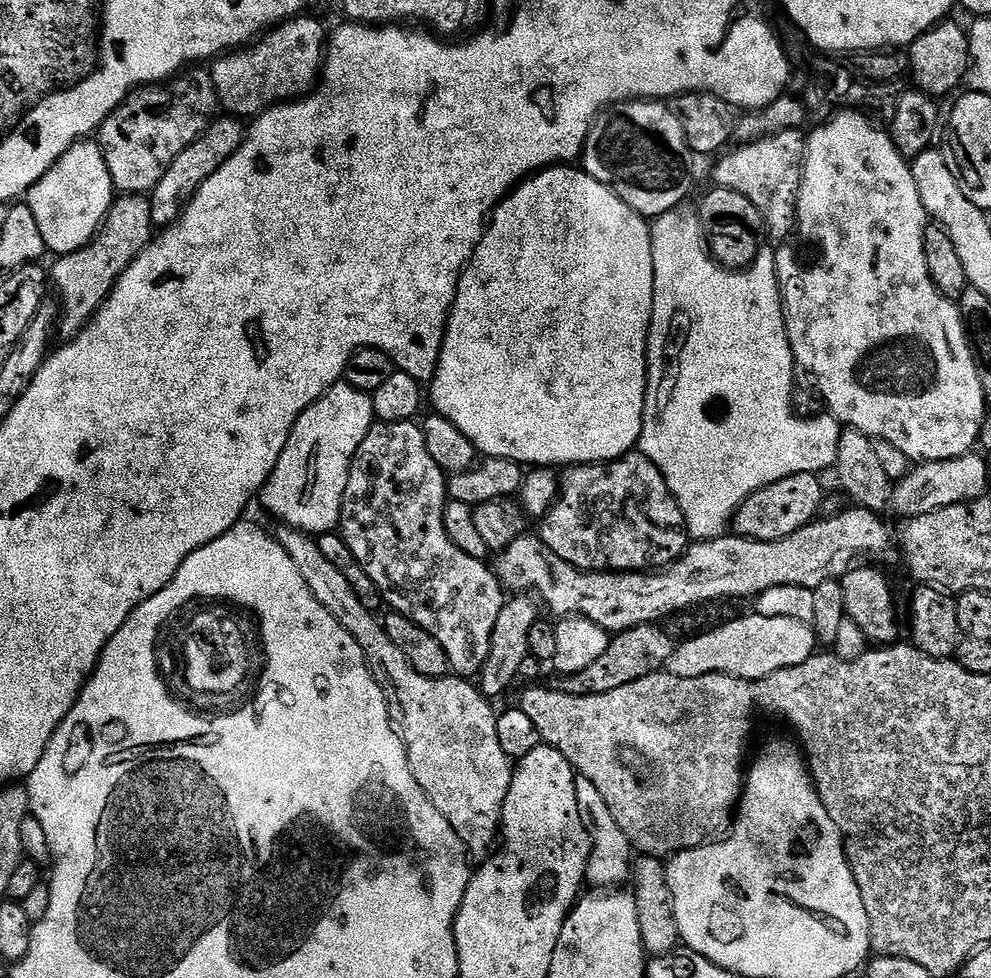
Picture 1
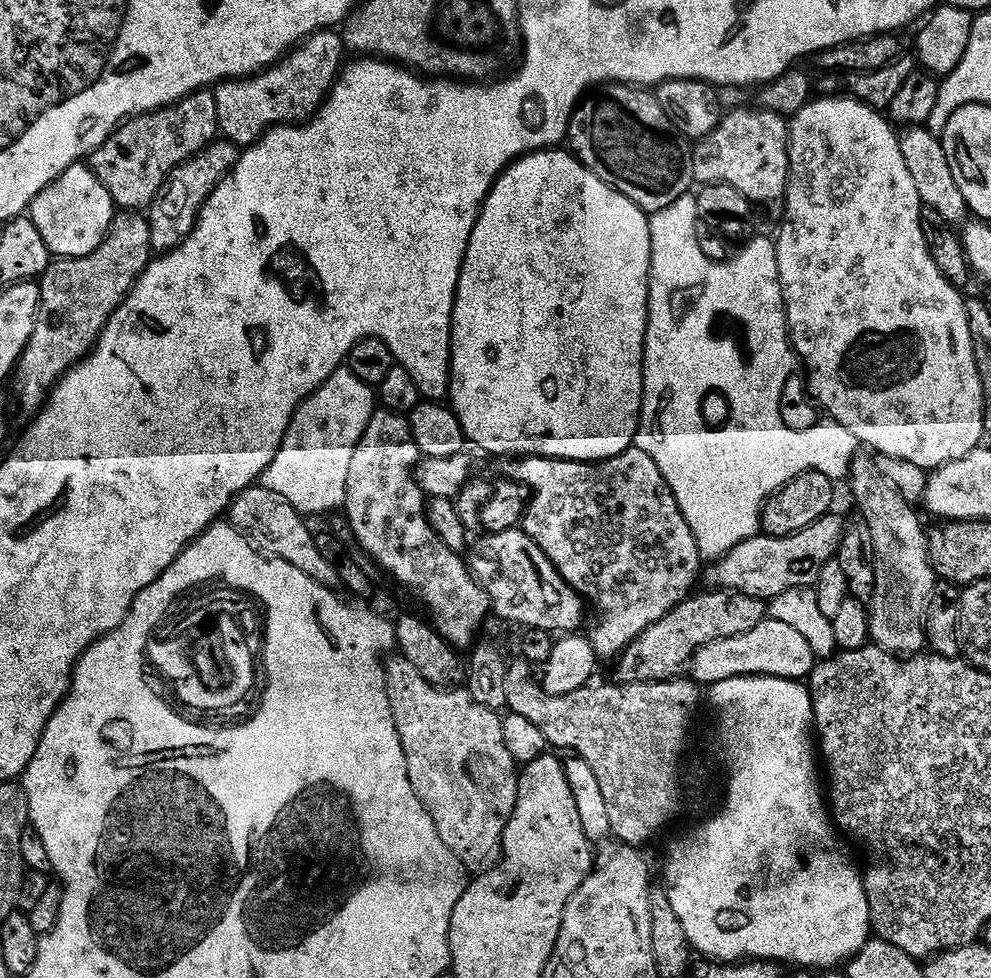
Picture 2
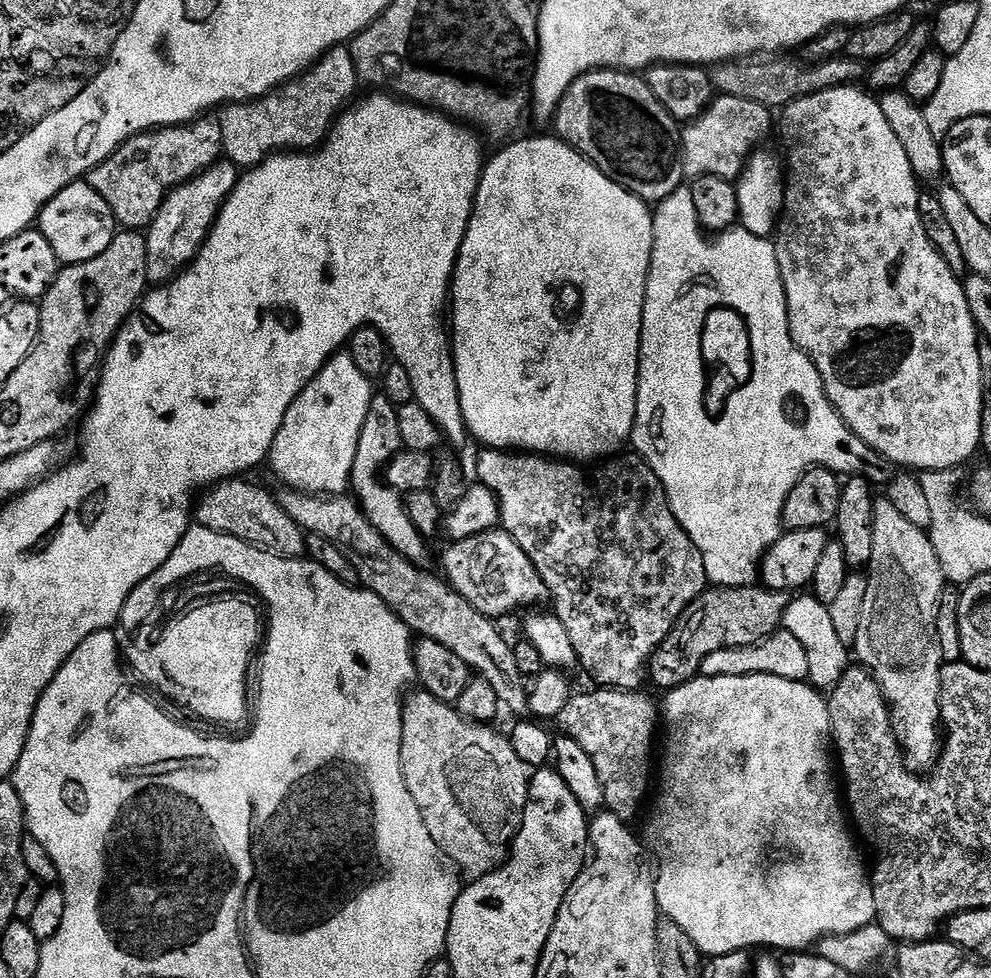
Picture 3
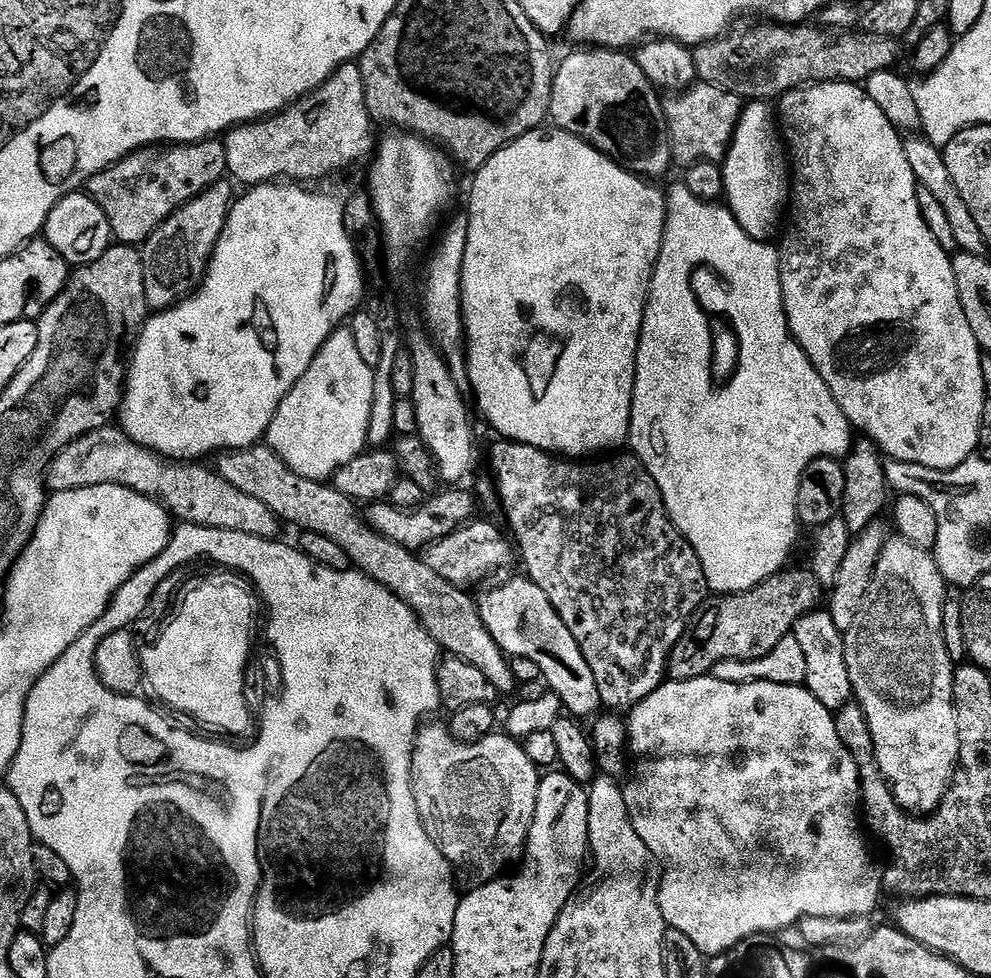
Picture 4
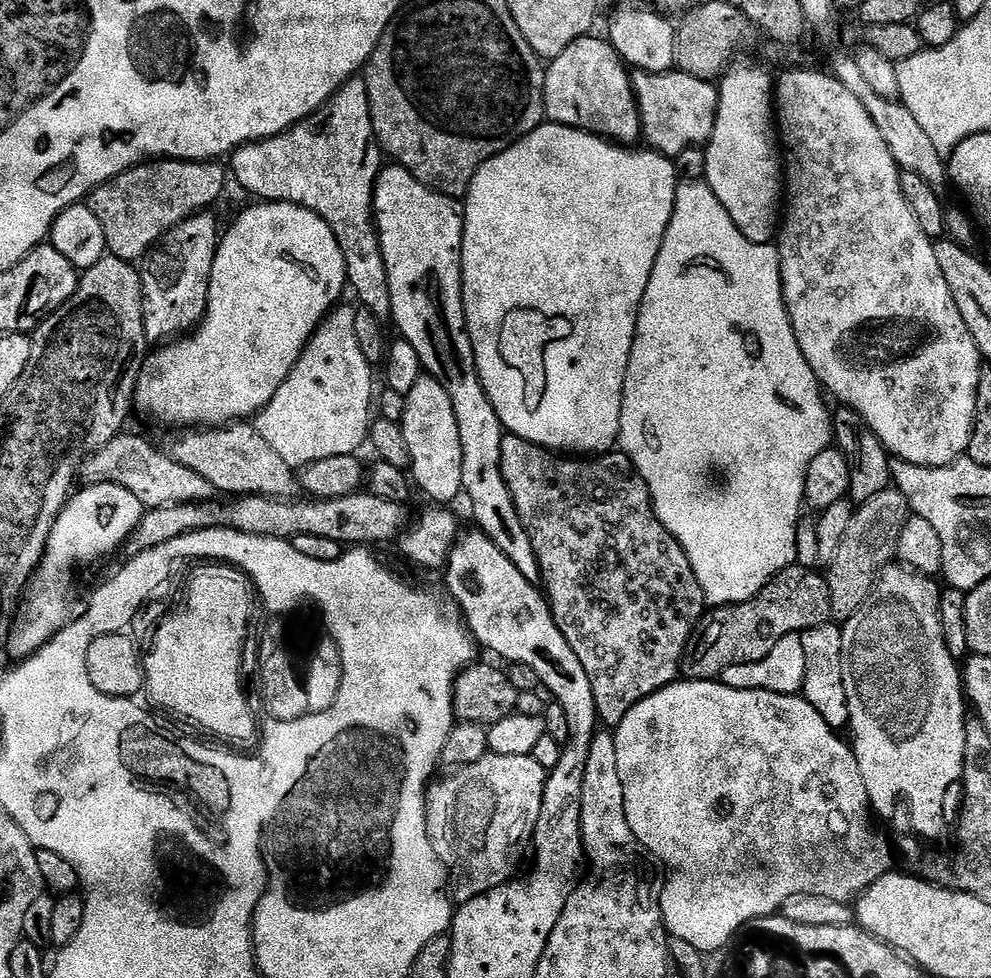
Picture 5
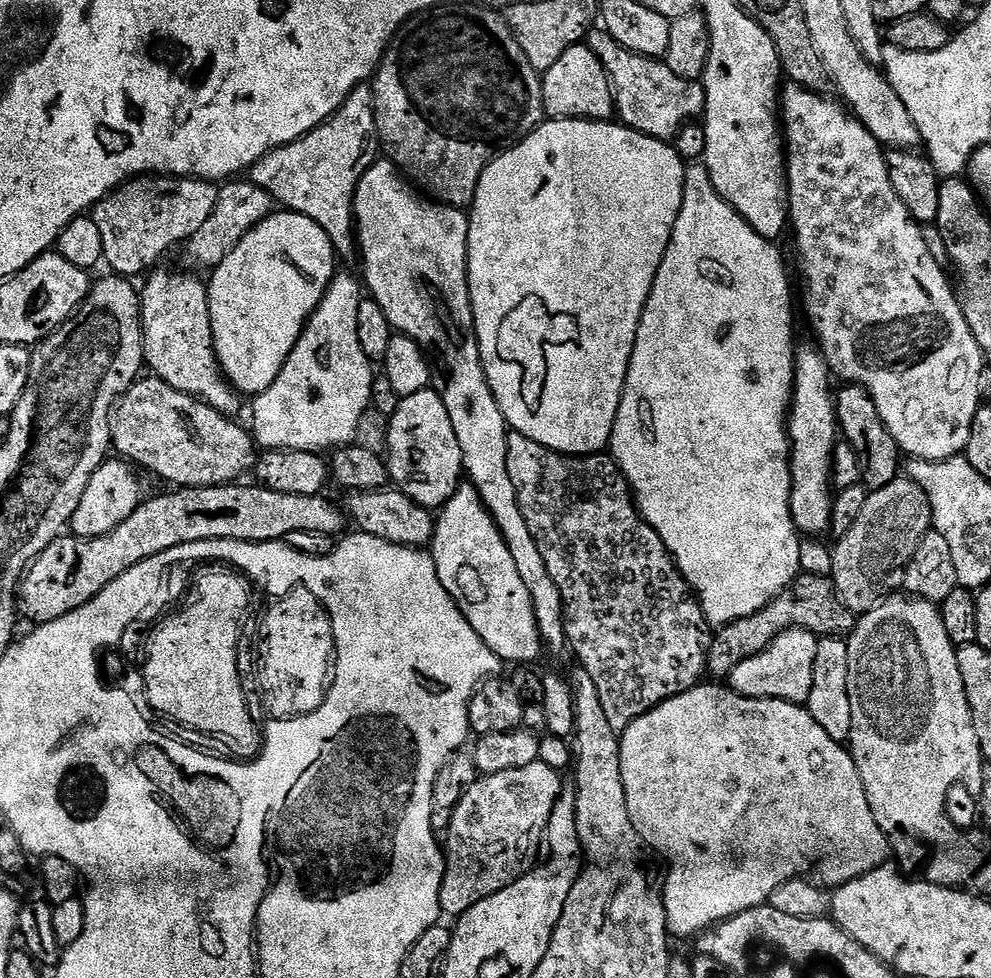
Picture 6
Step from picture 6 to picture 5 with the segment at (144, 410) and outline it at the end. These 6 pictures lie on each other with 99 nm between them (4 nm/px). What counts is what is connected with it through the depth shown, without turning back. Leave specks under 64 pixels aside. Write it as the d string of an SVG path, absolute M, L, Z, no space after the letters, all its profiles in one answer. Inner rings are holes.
M229 422L223 426L201 426L185 431L172 444L170 455L174 462L194 470L194 474L210 482L217 493L228 498L238 496L275 496L292 498L298 492L294 469L278 455L278 450L262 438L251 423Z

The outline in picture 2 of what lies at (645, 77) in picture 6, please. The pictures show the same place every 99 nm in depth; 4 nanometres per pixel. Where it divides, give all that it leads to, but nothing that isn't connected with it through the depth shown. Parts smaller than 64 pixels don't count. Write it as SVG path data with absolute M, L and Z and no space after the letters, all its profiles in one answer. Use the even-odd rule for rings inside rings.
M736 108L725 115L720 125L705 140L691 149L692 178L697 185L734 186L753 206L779 205L788 195L788 125L776 112Z

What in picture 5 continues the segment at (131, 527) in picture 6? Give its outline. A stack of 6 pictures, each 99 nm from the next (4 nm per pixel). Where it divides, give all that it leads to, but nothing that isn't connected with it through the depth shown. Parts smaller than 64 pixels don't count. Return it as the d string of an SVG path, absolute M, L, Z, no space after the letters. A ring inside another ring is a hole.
M366 490L350 494L346 498L314 500L311 498L277 498L275 496L238 496L232 499L213 498L200 504L175 504L165 508L149 508L132 531L126 545L129 557L139 552L154 550L162 542L170 542L191 532L211 528L233 528L251 536L269 536L292 541L302 534L314 534L318 538L334 538L341 546L390 545L409 527L407 507L398 502L386 502Z

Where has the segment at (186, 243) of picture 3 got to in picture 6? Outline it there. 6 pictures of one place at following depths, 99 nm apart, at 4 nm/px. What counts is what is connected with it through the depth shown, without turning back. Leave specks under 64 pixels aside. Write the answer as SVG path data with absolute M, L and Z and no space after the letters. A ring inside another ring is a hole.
M157 267L147 277L148 285L140 292L140 321L144 324L144 362L147 371L174 390L184 392L203 404L209 404L211 408L218 410L218 414L229 418L239 417L241 393L228 383L220 370L220 359L216 357L207 283L191 276L196 275L191 271L179 272L176 268L164 267Z

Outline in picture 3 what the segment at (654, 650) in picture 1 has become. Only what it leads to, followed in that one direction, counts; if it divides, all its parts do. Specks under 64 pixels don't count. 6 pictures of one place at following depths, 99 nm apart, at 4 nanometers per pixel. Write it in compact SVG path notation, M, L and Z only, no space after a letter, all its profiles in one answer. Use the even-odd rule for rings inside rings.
M763 586L709 587L686 609L680 621L672 627L672 633L657 646L647 675L663 690L695 680L700 675L702 662L706 662L714 650L754 646L777 632L783 625L789 599L789 593L775 592Z

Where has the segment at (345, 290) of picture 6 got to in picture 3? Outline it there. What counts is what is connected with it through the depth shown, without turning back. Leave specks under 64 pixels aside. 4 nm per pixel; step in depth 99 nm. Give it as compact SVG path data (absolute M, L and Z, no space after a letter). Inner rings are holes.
M337 354L324 363L324 369L304 387L298 398L294 398L290 410L286 410L282 430L278 430L278 438L274 438L270 465L272 464L277 478L284 486L298 492L313 494L340 494L349 487L354 454L358 454L362 422L366 422L366 410L370 410L370 402L374 395L372 384L370 377L362 374L358 366L354 366L354 358L347 354Z

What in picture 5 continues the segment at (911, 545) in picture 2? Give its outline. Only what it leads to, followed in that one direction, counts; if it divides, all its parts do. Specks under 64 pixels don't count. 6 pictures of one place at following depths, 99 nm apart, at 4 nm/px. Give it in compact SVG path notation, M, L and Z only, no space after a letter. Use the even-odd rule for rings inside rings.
M889 566L880 573L880 578L876 581L876 587L872 589L872 595L868 597L868 601L865 602L852 617L843 621L842 624L842 682L845 683L846 698L849 702L850 731L852 730L853 736L851 736L850 747L852 751L856 753L856 757L858 758L858 770L862 770L862 782L866 782L868 802L872 806L873 813L875 813L881 821L884 819L886 823L893 824L898 831L904 832L900 834L915 834L917 837L923 838L925 841L936 840L944 832L944 799L947 798L948 791L950 791L955 784L957 787L958 781L964 775L964 759L966 758L966 726L970 719L969 713L964 713L964 708L966 709L966 693L964 690L964 681L962 679L962 668L958 661L950 654L950 650L946 650L946 638L942 634L942 618L940 617L940 593L942 588L941 585L936 585L936 582L937 581L933 579L933 577L924 576L920 572L913 572L912 569L907 566Z

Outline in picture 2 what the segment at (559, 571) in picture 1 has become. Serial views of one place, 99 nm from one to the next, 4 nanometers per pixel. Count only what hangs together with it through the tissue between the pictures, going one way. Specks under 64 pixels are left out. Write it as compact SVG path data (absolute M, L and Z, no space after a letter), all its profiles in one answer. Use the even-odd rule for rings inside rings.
M829 514L806 526L806 530L798 530L798 534L757 534L709 563L712 565L709 568L707 565L706 580L708 576L713 589L746 594L765 602L773 600L778 594L786 594L786 590L813 587L822 574L822 566L839 553L845 527L845 521L840 521L836 514ZM511 528L505 532L493 532L491 534L484 534L479 537L480 541L473 543L466 552L466 563L468 569L472 571L472 577L479 582L482 586L482 590L488 595L490 601L490 608L493 613L496 612L504 620L509 620L512 624L520 624L521 629L525 628L537 628L538 630L546 630L553 634L572 634L577 631L576 628L584 620L584 608L586 609L585 601L573 590L568 583L562 578L562 574L558 574L558 570L554 566L554 562L550 562L550 558L546 558L546 554L542 554L542 550L532 541L528 535L526 535L520 528Z

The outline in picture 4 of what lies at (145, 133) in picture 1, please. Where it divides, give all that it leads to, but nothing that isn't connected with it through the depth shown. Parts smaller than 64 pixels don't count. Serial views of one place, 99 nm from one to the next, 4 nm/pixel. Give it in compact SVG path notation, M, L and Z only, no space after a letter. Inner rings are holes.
M223 139L200 140L196 144L169 144L140 148L88 179L88 195L102 206L106 222L119 243L142 246L186 202L198 198L210 186L225 179L226 150Z

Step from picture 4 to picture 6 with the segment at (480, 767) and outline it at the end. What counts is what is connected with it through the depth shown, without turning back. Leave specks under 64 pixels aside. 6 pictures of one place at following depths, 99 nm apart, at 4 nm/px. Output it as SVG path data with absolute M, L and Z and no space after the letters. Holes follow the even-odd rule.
M536 760L530 766L522 766L514 770L502 770L493 776L481 775L476 779L469 788L461 796L456 809L453 810L452 816L449 818L449 826L446 829L446 835L442 840L442 852L446 857L446 871L444 873L444 889L440 895L440 907L445 917L459 918L466 910L470 910L470 906L478 906L478 902L482 902L486 898L490 898L494 894L498 894L502 890L506 890L514 882L518 882L533 867L534 857L537 855L540 841L544 838L544 831L550 822L550 814L554 810L554 806L562 791L561 773L550 770L550 766L546 766L540 760Z

